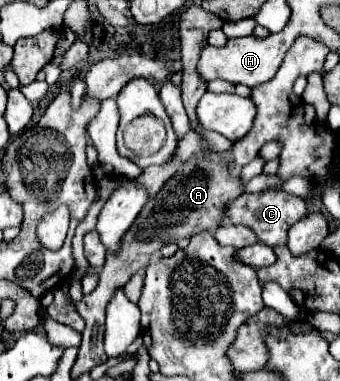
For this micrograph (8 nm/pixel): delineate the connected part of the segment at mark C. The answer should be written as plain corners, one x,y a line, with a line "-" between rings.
266,191
266,193
254,193
254,195
240,195
240,197
232,199
226,205
224,223
246,225
256,233
256,237
264,245
278,247
278,245
286,245
288,229
306,215
308,215
308,203
302,197
296,197
296,195
290,195
284,191

